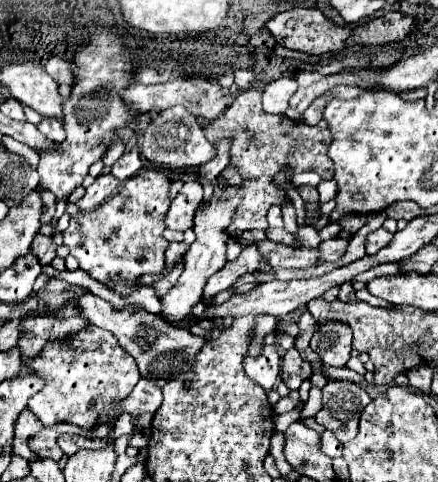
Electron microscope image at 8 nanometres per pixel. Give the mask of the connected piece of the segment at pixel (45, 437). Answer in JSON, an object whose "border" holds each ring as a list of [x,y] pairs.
{"border":[[[57,423],[53,427],[43,427],[41,433],[37,435],[37,439],[33,439],[33,451],[37,451],[37,455],[41,457],[47,457],[47,459],[53,459],[53,461],[59,461],[63,457],[63,451],[59,449],[57,445],[57,439],[65,433],[71,433],[71,435],[81,435],[81,437],[87,437],[89,439],[89,431],[87,429],[81,429],[73,423]]]}

